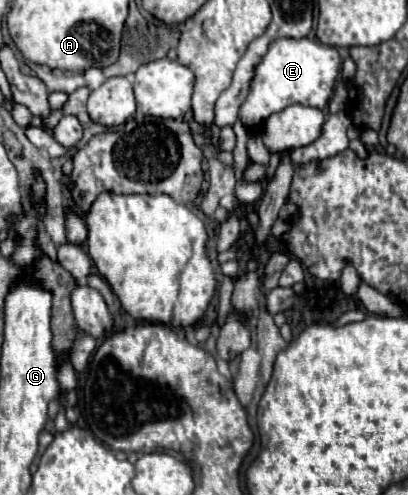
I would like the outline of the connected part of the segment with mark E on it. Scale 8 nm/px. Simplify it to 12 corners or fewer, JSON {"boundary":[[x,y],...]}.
{"boundary":[[310,37],[274,39],[240,107],[246,129],[332,97],[342,59]]}

